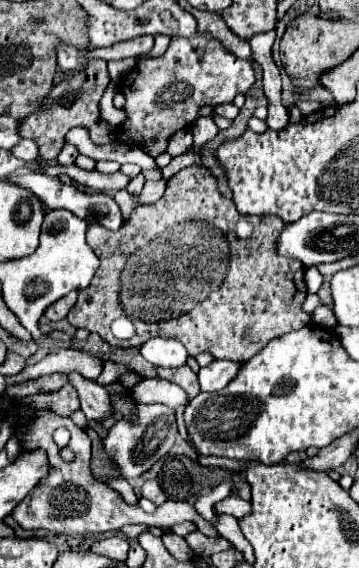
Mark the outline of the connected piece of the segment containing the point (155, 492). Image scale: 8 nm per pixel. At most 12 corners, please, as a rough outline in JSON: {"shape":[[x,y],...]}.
{"shape":[[146,480],[142,498],[156,506],[166,502],[166,494],[156,480]]}

